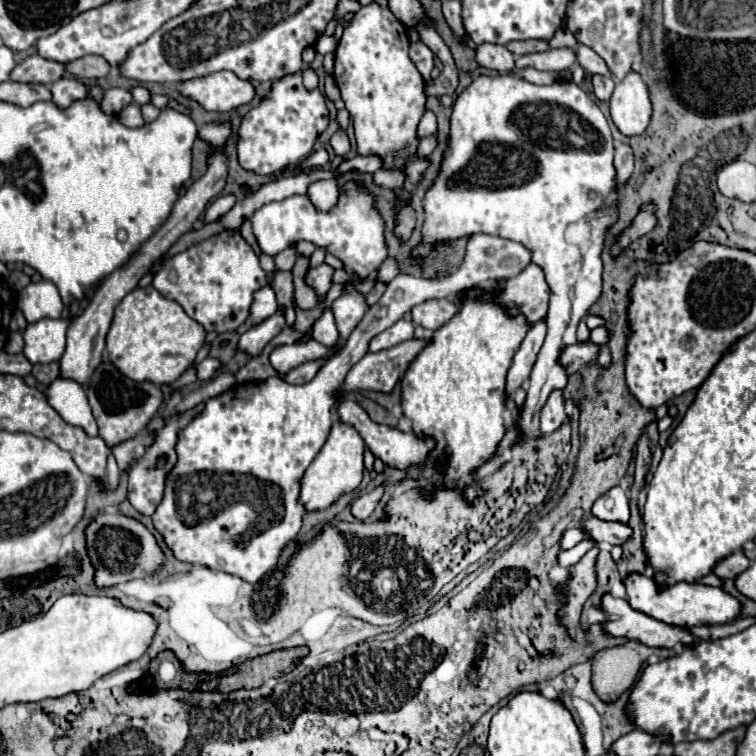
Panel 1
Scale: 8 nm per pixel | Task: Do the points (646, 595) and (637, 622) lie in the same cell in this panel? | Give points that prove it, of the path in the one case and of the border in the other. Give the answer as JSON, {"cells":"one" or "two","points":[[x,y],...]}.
{"cells":"two","points":[[623,596],[632,609],[641,611],[644,615],[648,615],[648,617],[653,617],[668,625],[688,628]]}

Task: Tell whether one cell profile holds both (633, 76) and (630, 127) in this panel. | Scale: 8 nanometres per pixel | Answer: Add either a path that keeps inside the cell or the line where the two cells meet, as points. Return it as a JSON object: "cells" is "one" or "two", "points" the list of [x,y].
{"cells":"one","points":[[628,101]]}

